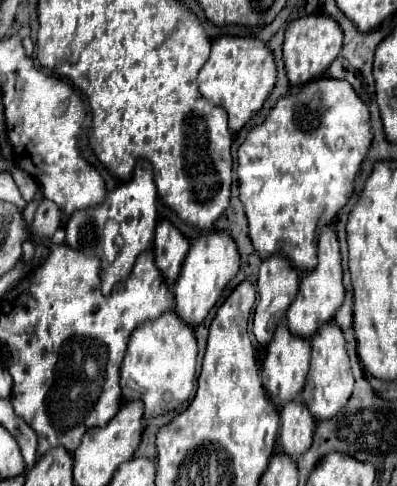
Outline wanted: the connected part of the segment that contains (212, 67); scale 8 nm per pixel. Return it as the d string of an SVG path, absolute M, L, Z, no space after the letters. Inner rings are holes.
M219 37L213 41L211 57L199 73L199 93L213 105L219 105L227 111L229 129L237 133L251 121L253 115L261 111L263 103L269 99L275 87L275 75L277 67L273 53L261 39Z

